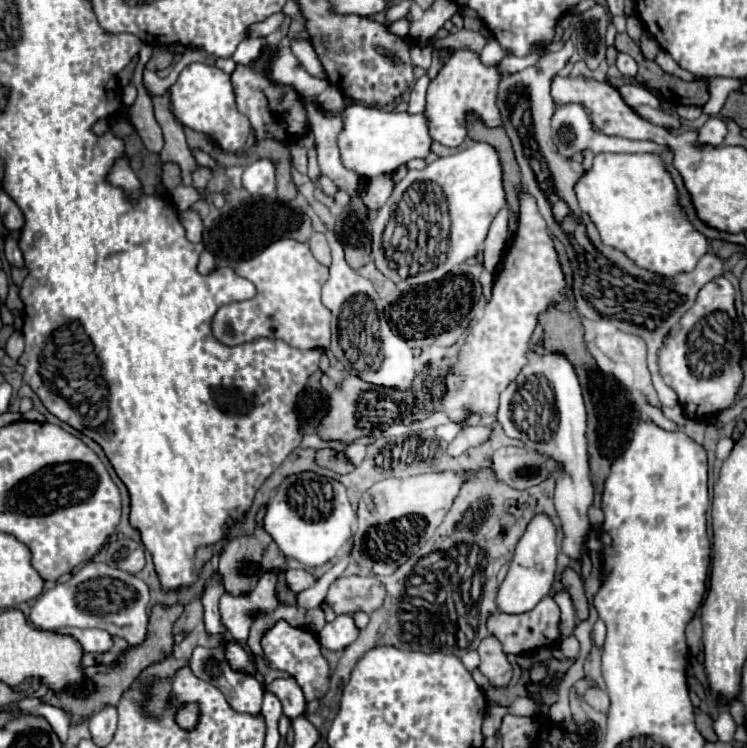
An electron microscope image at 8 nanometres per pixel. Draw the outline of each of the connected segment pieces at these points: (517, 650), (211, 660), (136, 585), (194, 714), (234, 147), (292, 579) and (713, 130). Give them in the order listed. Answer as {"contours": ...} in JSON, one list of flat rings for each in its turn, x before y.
{"contours":[[[546,596,538,602,538,606,534,610,524,612,524,614,506,614,500,610,494,614,488,614,486,628,490,630,490,634,494,634,500,640,504,654,514,654,514,656,530,654,540,648,552,648,558,644,558,640,560,640,560,608,552,596]],[[194,648,190,658,190,670,200,680,216,686,236,712,250,716,260,714,264,686,252,676,246,678,242,674,234,674,234,670,226,666,222,648]],[[88,562,64,584,56,584,57,594,40,612,30,613,30,622,40,630,62,630,68,626,102,628,112,636,124,638,130,646,140,644,148,624,148,586,138,576,100,562]],[[188,702,188,704,178,706,178,710,174,714,174,720,182,730,192,732,200,722,200,704,198,702]],[[194,62,180,72,178,80,170,86,168,92,174,104,174,114,184,126,208,134,224,152,240,152,244,148,250,136,250,122,244,114,238,112,230,76,224,70]],[[288,570,286,582,288,582,288,588,298,594,298,592,302,592,314,584,314,576,308,574,306,570]],[[710,118,704,128,698,132,698,144,708,144,708,146,720,146,728,128,722,118]]]}

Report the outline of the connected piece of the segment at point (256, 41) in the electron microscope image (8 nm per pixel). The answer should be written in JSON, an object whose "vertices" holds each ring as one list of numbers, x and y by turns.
{"vertices":[[244,38,238,44,232,60,236,64,250,64,250,62,254,62,254,58,260,58,260,54,262,54,262,50,264,50,266,44,268,42,262,40,262,38]]}

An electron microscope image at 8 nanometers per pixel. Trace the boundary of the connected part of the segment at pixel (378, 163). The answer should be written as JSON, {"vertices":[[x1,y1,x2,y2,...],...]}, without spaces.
{"vertices":[[362,104,346,106,342,114,344,128,338,136,340,156,348,170,364,176,374,178,384,172,406,164,412,158,426,158,430,154,432,136,428,132,430,122,424,114,410,114,410,112,386,112]]}

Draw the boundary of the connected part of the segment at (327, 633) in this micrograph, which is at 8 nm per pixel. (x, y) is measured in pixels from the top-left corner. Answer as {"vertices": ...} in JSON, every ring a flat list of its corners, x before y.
{"vertices":[[340,614,318,632,318,640,328,650,344,650,358,638,358,634,360,628,354,624,354,618,348,614]]}

